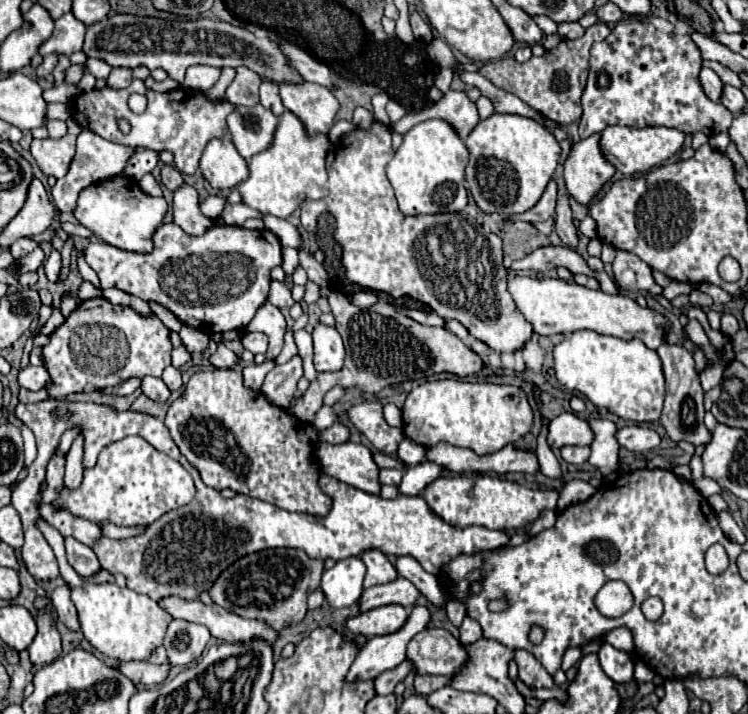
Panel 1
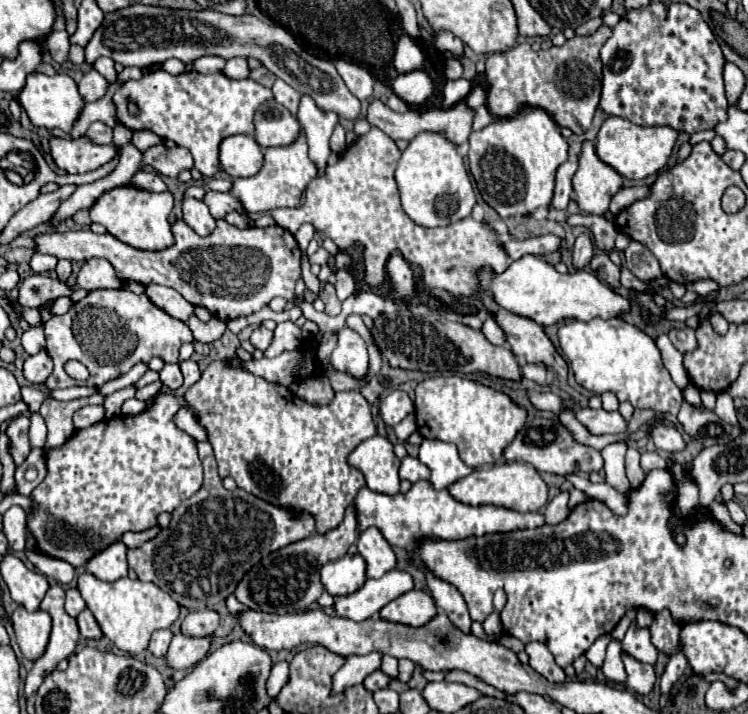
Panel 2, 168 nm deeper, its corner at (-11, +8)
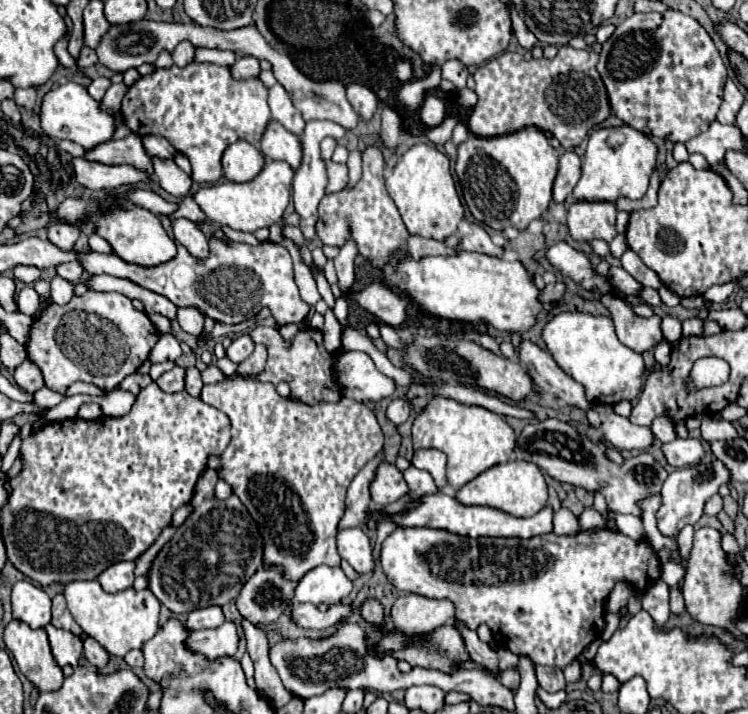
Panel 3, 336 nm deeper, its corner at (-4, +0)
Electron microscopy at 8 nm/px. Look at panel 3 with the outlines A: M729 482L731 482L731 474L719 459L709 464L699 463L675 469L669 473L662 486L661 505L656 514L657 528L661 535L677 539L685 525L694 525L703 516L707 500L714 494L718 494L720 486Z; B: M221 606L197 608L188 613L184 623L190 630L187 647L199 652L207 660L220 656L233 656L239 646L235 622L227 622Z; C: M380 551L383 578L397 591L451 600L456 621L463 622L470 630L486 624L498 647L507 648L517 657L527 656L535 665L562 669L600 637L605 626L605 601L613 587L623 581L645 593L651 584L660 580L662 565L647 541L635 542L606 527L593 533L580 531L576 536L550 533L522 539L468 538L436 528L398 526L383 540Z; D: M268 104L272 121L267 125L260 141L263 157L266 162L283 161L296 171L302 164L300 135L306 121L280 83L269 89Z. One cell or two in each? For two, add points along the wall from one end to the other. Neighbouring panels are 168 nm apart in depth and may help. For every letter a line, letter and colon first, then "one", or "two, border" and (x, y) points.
A: one
B: two, border (225, 621), (216, 627), (190, 631)
C: one
D: two, border (272, 121), (278, 121), (299, 137)

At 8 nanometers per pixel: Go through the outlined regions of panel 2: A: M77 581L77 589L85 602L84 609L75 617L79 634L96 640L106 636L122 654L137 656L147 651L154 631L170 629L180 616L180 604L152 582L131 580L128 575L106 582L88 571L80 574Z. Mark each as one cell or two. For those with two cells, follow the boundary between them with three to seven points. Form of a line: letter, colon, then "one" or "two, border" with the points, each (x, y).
A: two, border (85, 607), (93, 615), (103, 635)

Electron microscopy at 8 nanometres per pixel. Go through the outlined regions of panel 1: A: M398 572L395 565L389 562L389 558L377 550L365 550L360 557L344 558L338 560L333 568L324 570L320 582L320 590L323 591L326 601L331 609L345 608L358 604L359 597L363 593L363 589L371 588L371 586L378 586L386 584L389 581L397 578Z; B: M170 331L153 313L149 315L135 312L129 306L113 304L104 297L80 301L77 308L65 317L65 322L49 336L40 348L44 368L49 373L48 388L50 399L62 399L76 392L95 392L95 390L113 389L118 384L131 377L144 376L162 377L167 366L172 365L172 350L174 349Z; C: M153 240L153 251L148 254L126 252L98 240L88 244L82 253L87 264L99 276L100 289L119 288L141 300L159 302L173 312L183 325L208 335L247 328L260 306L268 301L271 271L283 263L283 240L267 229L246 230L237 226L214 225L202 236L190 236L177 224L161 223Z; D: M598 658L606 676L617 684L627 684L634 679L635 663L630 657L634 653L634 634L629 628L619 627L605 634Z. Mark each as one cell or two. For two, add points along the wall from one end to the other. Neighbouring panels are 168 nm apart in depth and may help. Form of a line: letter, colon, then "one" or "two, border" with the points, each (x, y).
A: two, border (360, 557), (365, 566), (362, 582), (364, 588)
B: one
C: one
D: two, border (602, 642), (610, 643), (618, 649), (629, 653)

